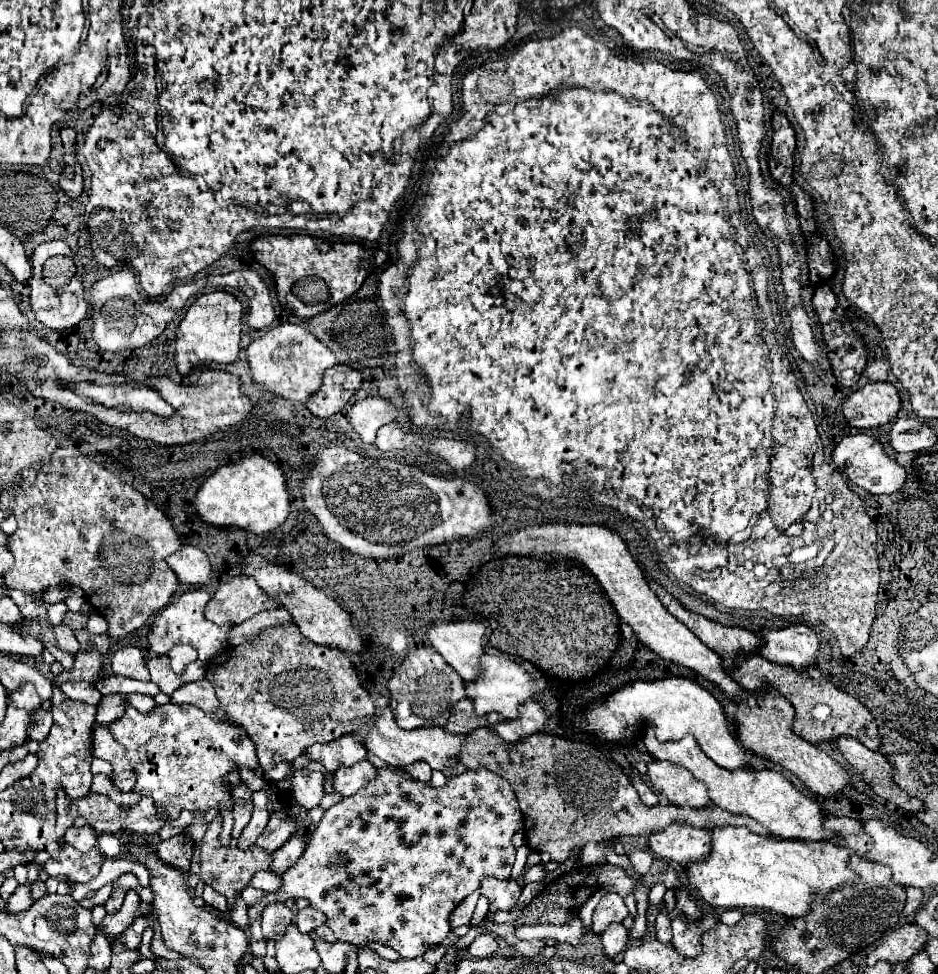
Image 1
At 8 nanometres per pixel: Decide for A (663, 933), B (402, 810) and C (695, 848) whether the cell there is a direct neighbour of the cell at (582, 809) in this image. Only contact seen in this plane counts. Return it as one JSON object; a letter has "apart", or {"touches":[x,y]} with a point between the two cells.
{"A":"apart","B":{"touches":[508,784]},"C":{"touches":[680,822]}}

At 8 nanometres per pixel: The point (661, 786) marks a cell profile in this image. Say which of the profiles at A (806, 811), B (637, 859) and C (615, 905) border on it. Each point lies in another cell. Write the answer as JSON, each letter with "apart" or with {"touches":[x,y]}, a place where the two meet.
{"A":{"touches":[691,775]},"B":"apart","C":"apart"}

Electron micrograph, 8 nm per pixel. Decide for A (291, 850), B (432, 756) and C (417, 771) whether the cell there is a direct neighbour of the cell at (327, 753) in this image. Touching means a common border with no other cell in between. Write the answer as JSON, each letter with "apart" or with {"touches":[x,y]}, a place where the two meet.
{"A":"apart","B":{"touches":[365,744]},"C":"apart"}

